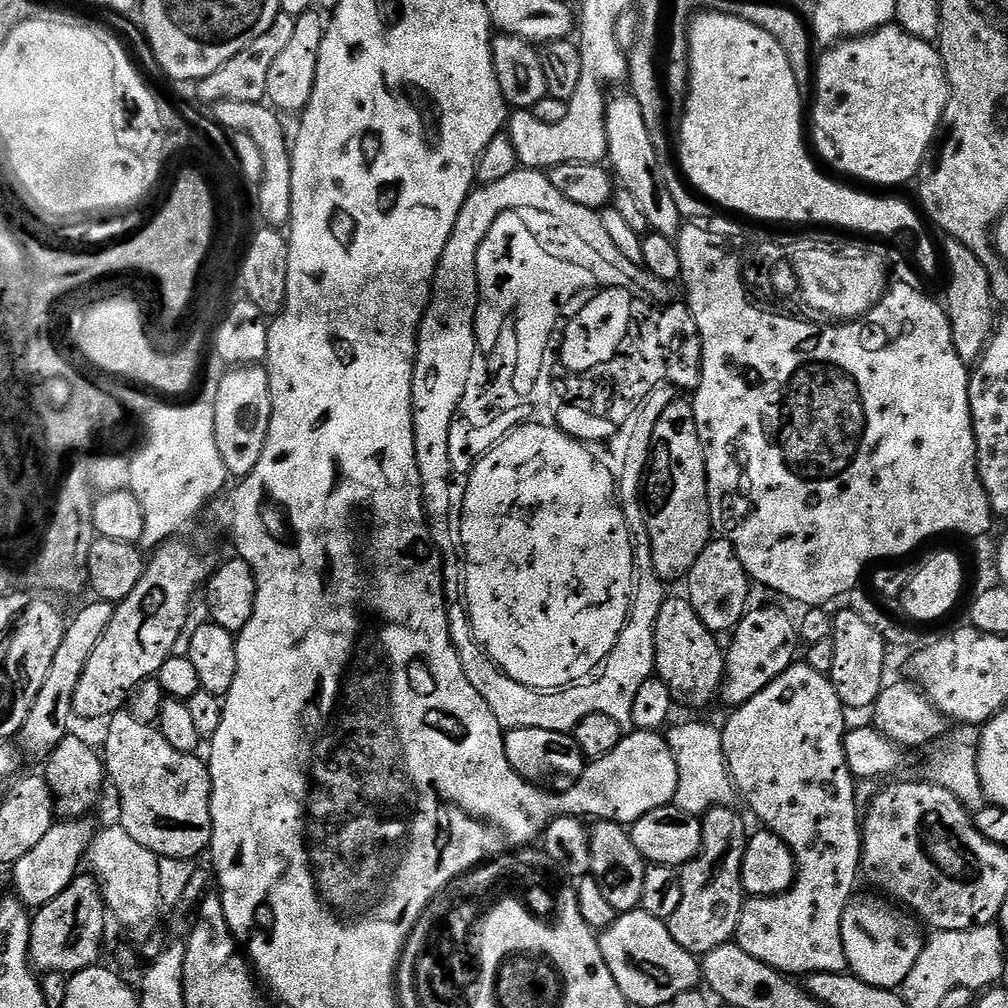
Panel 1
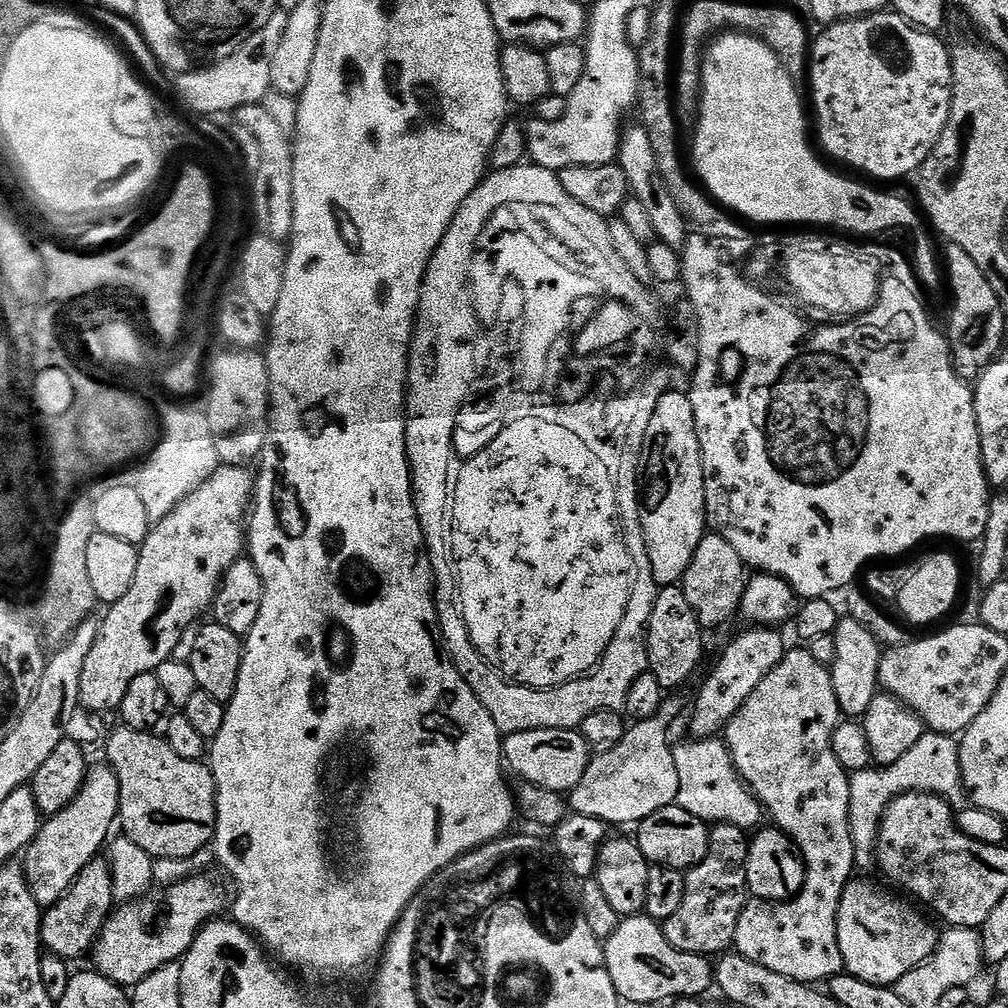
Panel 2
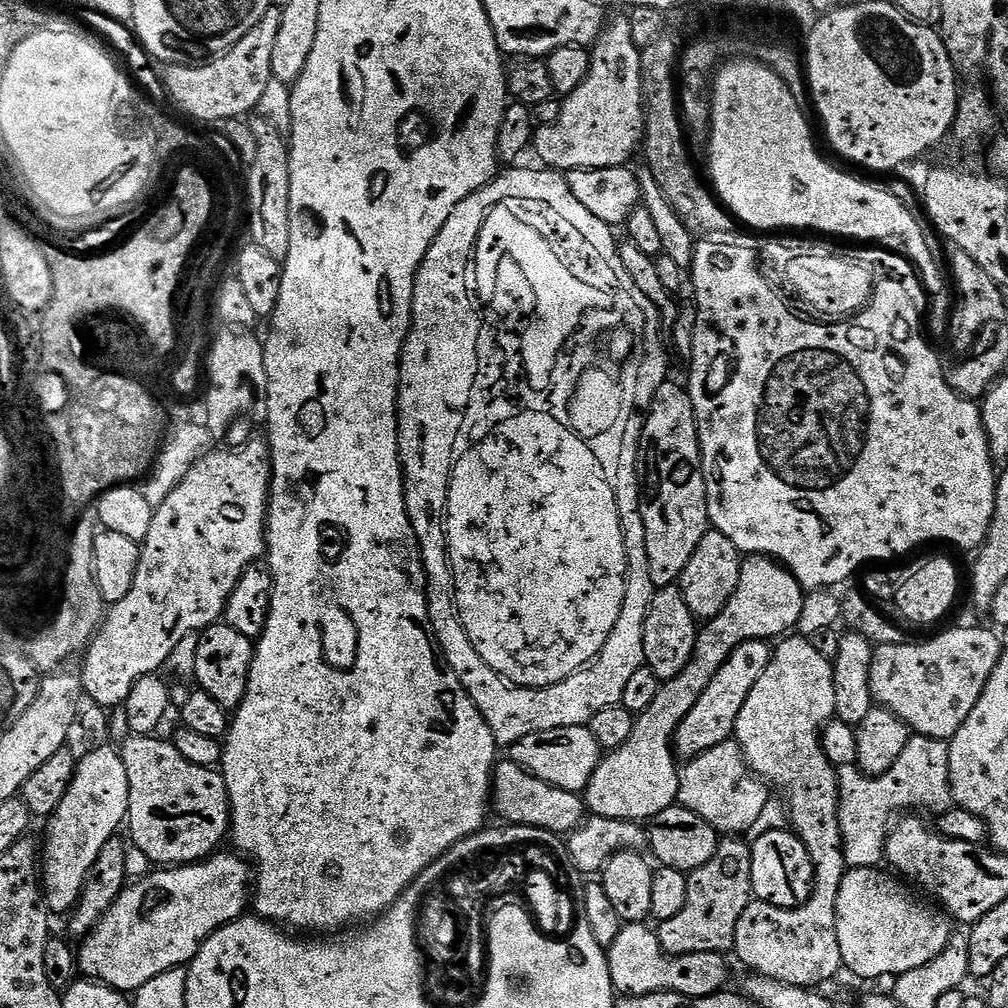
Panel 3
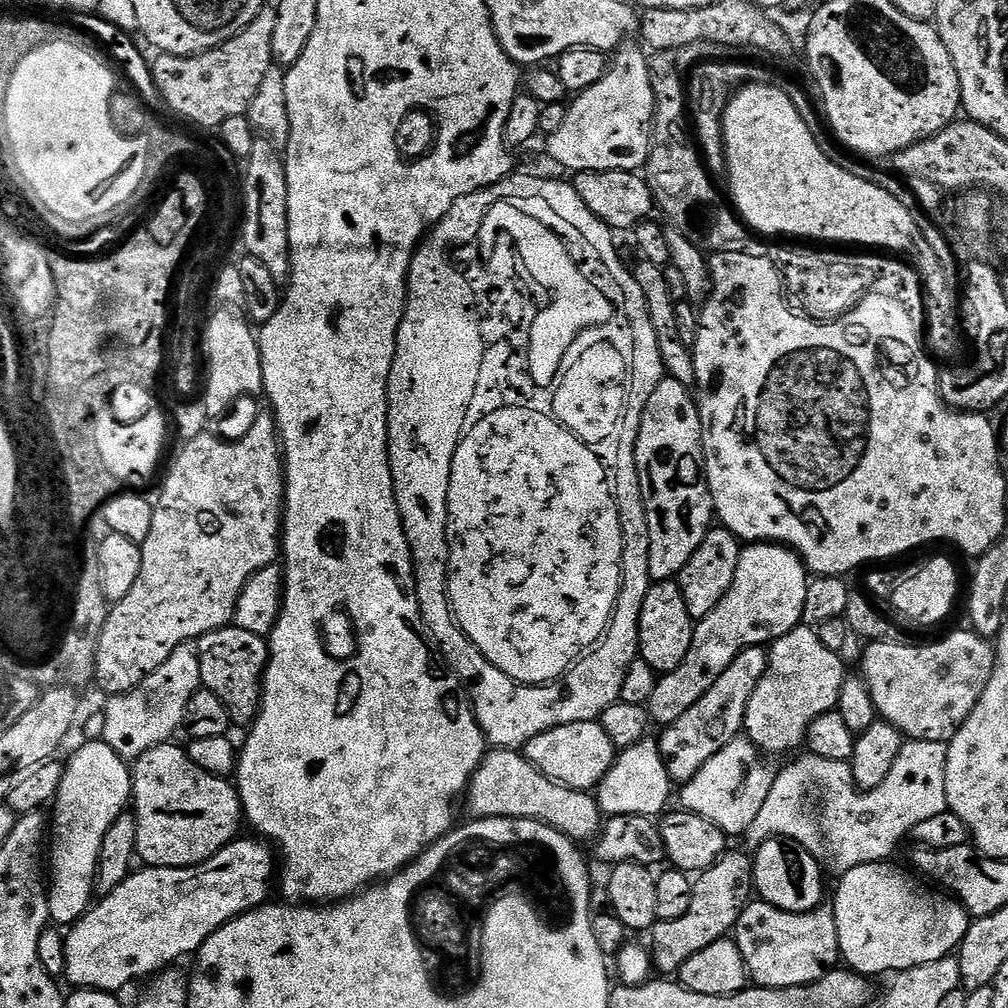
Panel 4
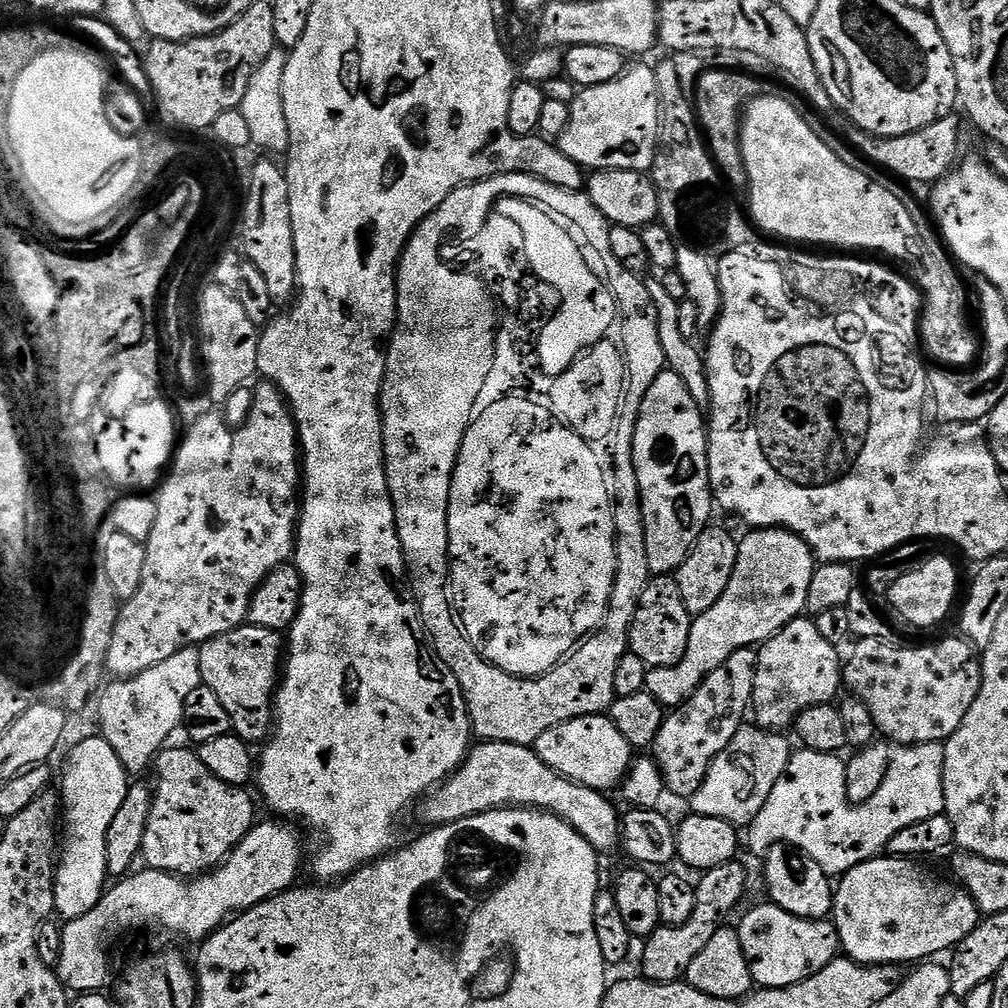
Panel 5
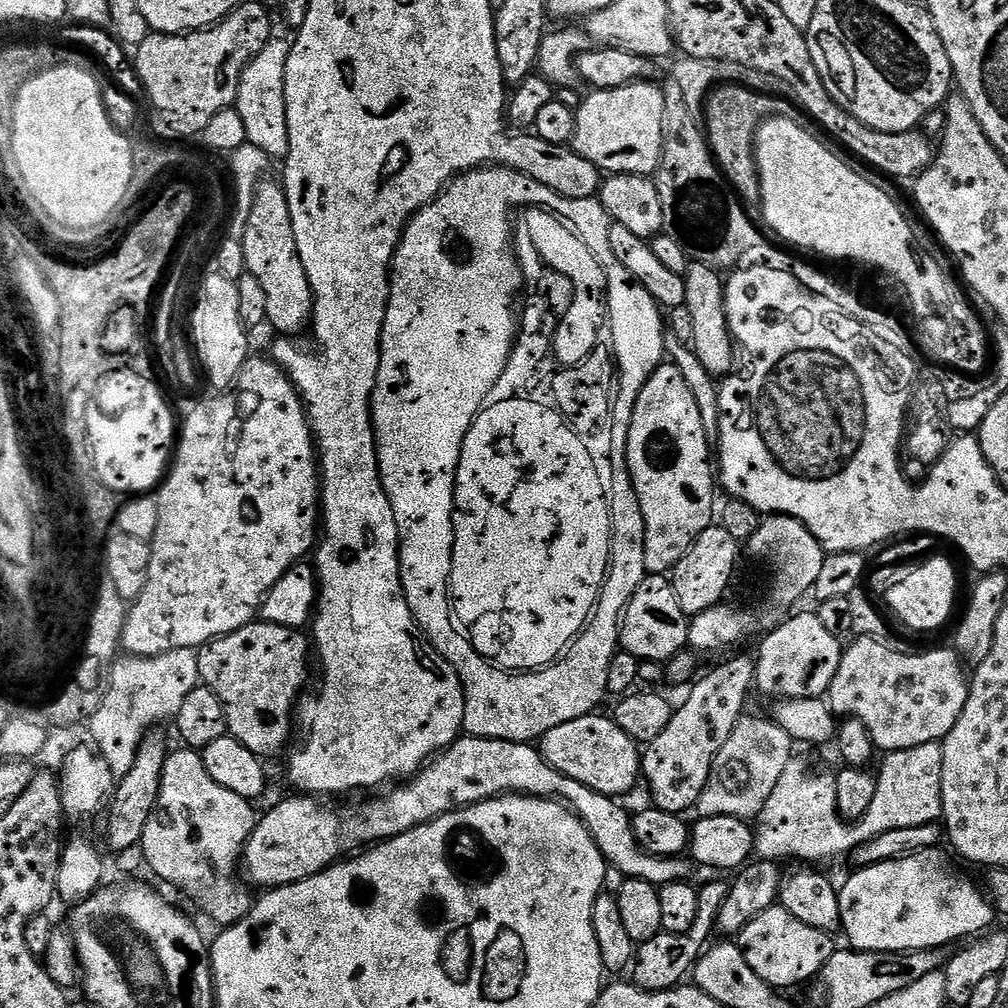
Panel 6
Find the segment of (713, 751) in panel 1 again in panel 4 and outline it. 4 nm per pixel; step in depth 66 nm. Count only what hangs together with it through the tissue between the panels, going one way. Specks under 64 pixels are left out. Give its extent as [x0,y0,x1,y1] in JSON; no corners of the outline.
[679,734,774,837]

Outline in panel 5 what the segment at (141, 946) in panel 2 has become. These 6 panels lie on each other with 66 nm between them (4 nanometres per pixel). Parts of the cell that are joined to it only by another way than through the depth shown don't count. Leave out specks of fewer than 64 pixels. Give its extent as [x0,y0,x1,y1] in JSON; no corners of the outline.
[55,818,306,994]

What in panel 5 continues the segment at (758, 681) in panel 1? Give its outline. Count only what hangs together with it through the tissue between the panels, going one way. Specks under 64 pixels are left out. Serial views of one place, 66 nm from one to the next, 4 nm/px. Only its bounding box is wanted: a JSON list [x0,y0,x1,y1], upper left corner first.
[650,647,757,797]

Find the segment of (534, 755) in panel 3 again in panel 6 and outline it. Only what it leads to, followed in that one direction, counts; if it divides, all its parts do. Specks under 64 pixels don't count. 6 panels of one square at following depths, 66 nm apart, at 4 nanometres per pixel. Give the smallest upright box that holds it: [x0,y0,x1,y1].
[538,714,642,798]

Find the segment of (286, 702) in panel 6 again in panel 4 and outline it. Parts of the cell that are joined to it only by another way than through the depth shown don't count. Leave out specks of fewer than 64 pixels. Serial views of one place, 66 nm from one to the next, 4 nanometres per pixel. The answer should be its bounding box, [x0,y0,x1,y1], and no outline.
[198,626,268,725]

